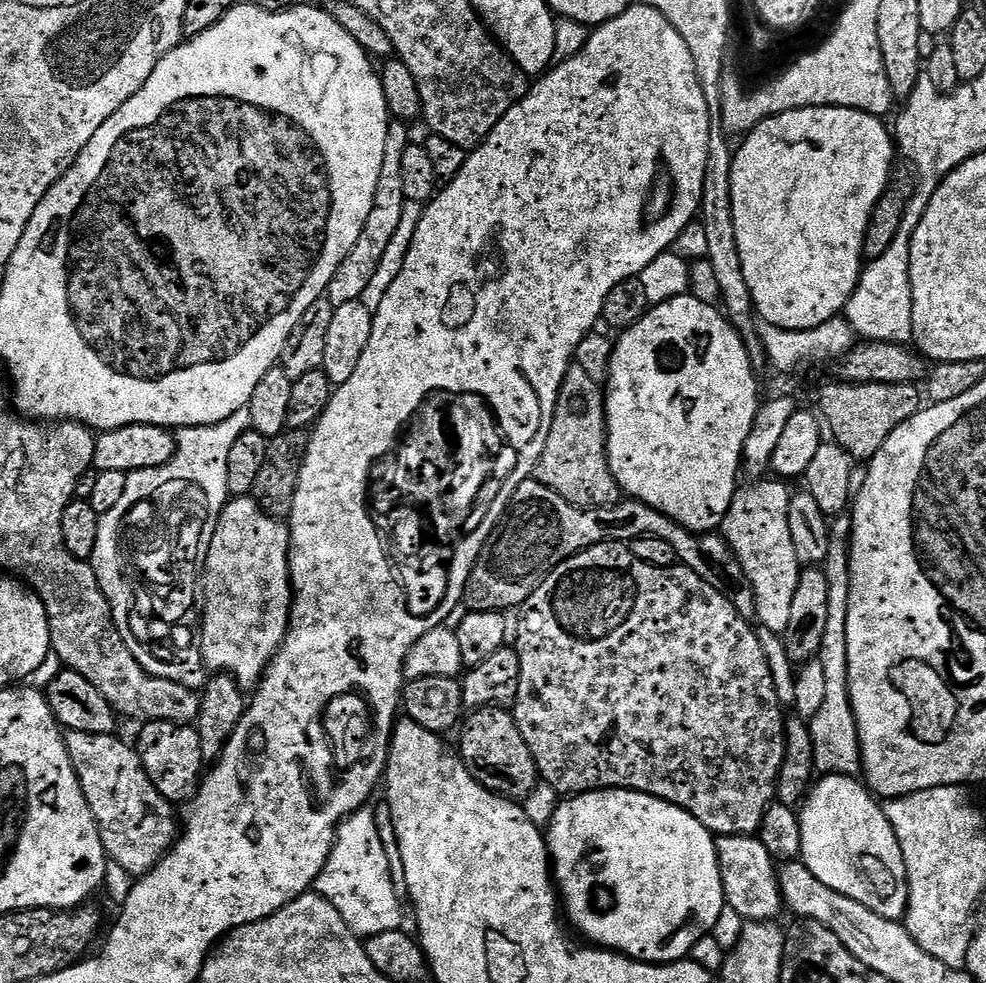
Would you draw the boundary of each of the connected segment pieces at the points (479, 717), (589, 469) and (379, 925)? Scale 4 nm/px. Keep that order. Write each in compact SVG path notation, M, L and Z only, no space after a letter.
M478 708L469 711L459 732L458 755L486 790L517 802L523 801L530 790L534 790L538 782L534 754L530 754L530 746L526 746L526 738L522 738L522 730L518 730L516 717L509 709Z
M572 363L562 378L550 434L546 446L535 466L534 478L542 486L554 490L566 502L579 508L605 508L619 504L622 493L608 465L608 415L604 413L606 392L582 371L582 366Z
M371 807L361 808L340 825L336 834L336 845L332 847L332 853L326 866L322 866L322 870L318 874L314 891L316 895L326 898L326 902L330 902L330 906L334 906L338 910L338 914L342 914L342 922L346 922L346 926L350 926L352 933L358 937L367 938L374 934L386 934L386 930L401 927L401 893L395 882L392 881L390 861L386 856Z

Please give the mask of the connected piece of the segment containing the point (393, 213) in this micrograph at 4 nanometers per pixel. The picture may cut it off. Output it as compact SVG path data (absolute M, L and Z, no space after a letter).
M392 122L386 134L386 158L382 158L382 174L378 178L378 190L374 190L374 206L370 210L370 218L366 218L366 226L362 226L362 234L358 234L358 242L354 242L354 250L346 254L342 266L334 270L334 278L330 278L326 299L332 305L345 304L355 300L363 300L366 285L378 270L378 262L382 262L382 254L390 238L394 238L398 230L398 221L402 219L404 191L402 190L402 154L408 148L409 125L404 122Z

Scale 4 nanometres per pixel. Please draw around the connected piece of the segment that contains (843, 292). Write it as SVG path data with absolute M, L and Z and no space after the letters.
M799 108L764 120L739 141L740 148L738 144L732 158L730 202L734 210L734 234L738 238L738 254L742 254L742 274L746 274L746 286L750 286L752 303L759 319L786 330L806 331L821 326L843 313L848 299L852 297L860 281L862 265L865 263L864 235L872 211L878 198L882 198L894 167L894 136L889 125L887 128L884 123L879 116L871 116L853 108Z

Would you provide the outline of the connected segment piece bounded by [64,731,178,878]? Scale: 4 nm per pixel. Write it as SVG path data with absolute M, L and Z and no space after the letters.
M64 732L66 750L96 819L109 861L129 872L132 878L139 878L172 851L178 839L178 812L154 790L154 782L150 782L135 747L118 737L116 734Z

